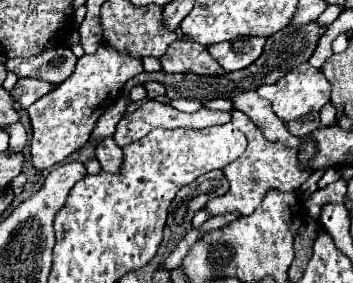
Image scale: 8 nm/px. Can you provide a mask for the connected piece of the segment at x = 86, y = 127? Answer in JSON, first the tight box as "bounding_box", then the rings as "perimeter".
{"bounding_box":[27,46,143,170],"perimeter":[[[99,46],[95,54],[83,56],[77,60],[75,72],[59,84],[53,92],[39,98],[33,106],[27,108],[33,140],[31,140],[31,160],[37,170],[47,170],[57,162],[65,160],[71,152],[81,148],[105,112],[123,92],[123,86],[129,78],[143,72],[143,62],[137,56],[121,54],[113,46]]]}

